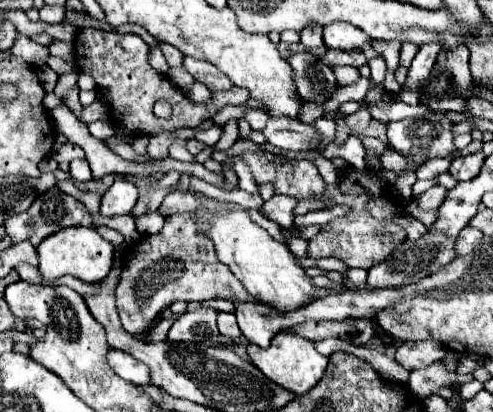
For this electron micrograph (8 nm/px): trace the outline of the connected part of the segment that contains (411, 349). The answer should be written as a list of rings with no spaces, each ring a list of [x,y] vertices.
[[[422,340],[422,342],[404,342],[396,350],[396,362],[404,366],[408,372],[426,368],[434,362],[440,362],[446,356],[446,348],[438,346],[438,342]]]

